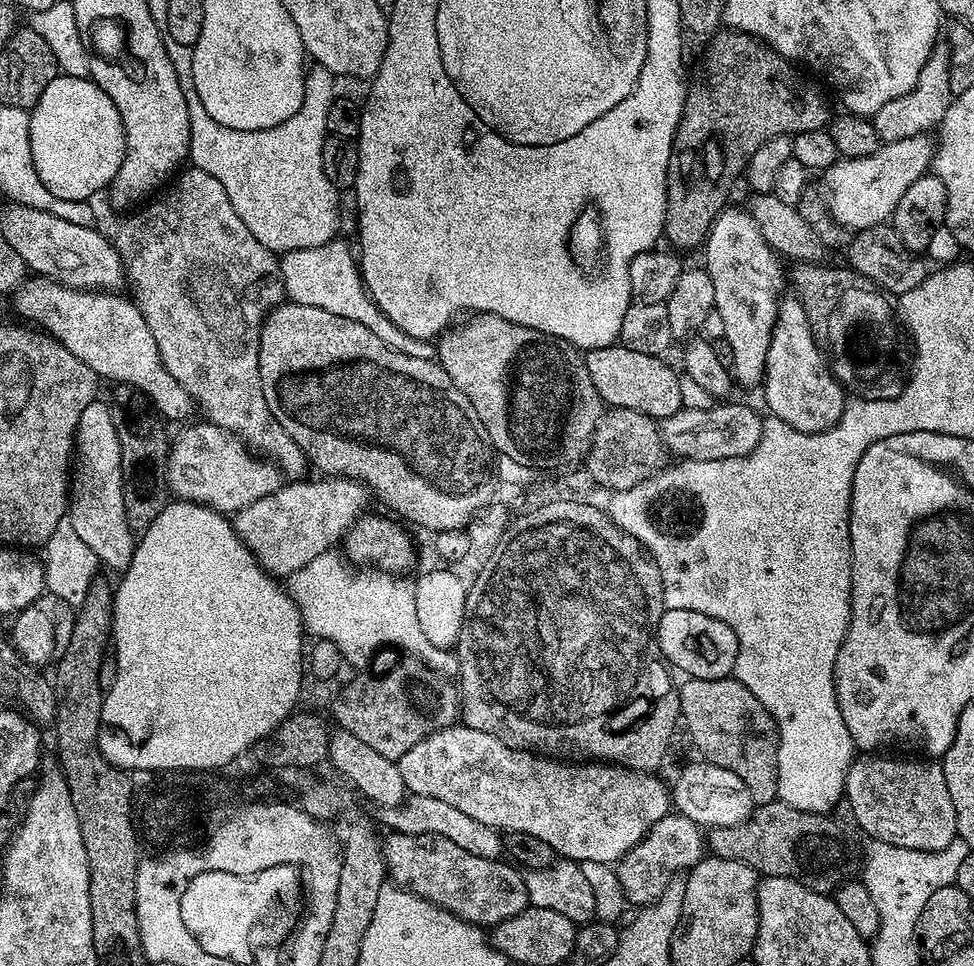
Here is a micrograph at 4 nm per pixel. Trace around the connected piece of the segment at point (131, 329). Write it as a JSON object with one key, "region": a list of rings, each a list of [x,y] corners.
{"region":[[[33,275],[25,279],[11,297],[13,304],[28,320],[36,322],[35,327],[43,330],[63,348],[70,350],[74,358],[86,362],[97,377],[117,380],[120,386],[137,388],[145,392],[153,408],[165,421],[184,420],[194,412],[190,394],[166,370],[158,354],[158,342],[146,326],[146,318],[139,307],[127,295],[113,294],[108,290],[81,290],[67,288],[57,280]]]}

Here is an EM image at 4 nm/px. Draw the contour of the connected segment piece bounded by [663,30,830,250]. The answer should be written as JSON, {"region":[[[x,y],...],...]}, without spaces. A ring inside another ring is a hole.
{"region":[[[720,30],[711,37],[712,45],[704,56],[704,77],[700,85],[689,91],[678,130],[670,150],[668,181],[666,182],[666,218],[664,219],[663,239],[669,240],[671,247],[699,249],[708,239],[708,231],[729,203],[732,183],[741,179],[747,169],[748,159],[770,138],[779,136],[794,137],[803,132],[827,128],[830,123],[828,100],[814,81],[804,81],[791,60],[778,54],[770,45],[745,32]]]}

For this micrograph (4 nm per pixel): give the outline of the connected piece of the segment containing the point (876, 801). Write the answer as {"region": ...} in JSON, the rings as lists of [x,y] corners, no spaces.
{"region":[[[860,754],[853,759],[851,766],[846,774],[846,782],[844,783],[844,795],[846,797],[846,805],[852,810],[852,816],[856,819],[861,830],[872,840],[881,840],[890,846],[902,846],[906,850],[922,850],[923,852],[937,852],[946,846],[950,846],[952,840],[957,839],[956,815],[954,814],[954,802],[950,802],[950,790],[946,790],[946,774],[944,773],[943,763],[937,762],[932,758],[920,758],[924,760],[895,760],[892,756],[884,756],[888,754]]]}

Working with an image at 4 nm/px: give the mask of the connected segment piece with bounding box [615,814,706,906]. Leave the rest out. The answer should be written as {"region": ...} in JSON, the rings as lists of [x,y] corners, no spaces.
{"region":[[[679,814],[663,816],[660,821],[631,848],[615,865],[622,890],[628,896],[629,905],[652,904],[666,890],[674,877],[687,873],[689,868],[704,859],[706,855],[706,836],[700,825]]]}

